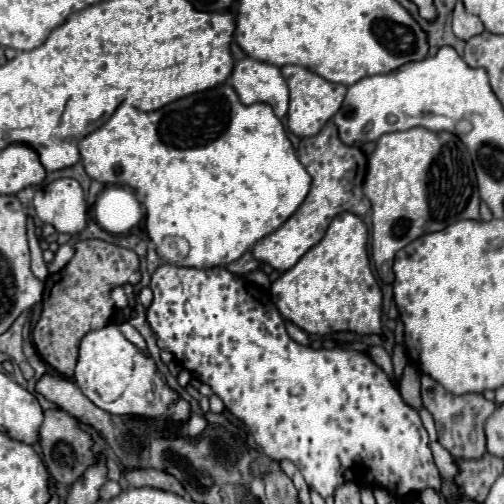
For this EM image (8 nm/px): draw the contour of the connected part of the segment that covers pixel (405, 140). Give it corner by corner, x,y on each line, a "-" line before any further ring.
414,127
386,133
368,157
363,193
371,203
371,258
382,283
394,283
394,255
424,233
442,231
462,219
480,219
480,195
472,159
458,135

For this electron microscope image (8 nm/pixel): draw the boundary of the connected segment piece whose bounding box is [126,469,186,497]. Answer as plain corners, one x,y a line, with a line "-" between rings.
158,469
126,471
126,479
128,479
130,487
154,487
154,489
162,489
162,491
172,491
182,497
186,495
184,487
180,485
180,481
176,477
172,477
170,473
158,471

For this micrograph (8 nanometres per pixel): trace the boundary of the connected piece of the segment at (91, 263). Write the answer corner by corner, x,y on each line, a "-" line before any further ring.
102,239
76,241
70,263
62,271
48,275
44,281
44,311
32,331
32,339
40,357
52,365
58,374
73,378
82,335
104,327
110,321
110,289
126,283
136,285
138,281
140,263
134,251

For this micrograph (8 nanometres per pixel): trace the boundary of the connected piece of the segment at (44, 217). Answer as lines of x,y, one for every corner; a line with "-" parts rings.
56,179
44,187
40,187
34,195
34,211
42,223
50,223
58,233
80,233
86,227
86,201
82,187
76,179

